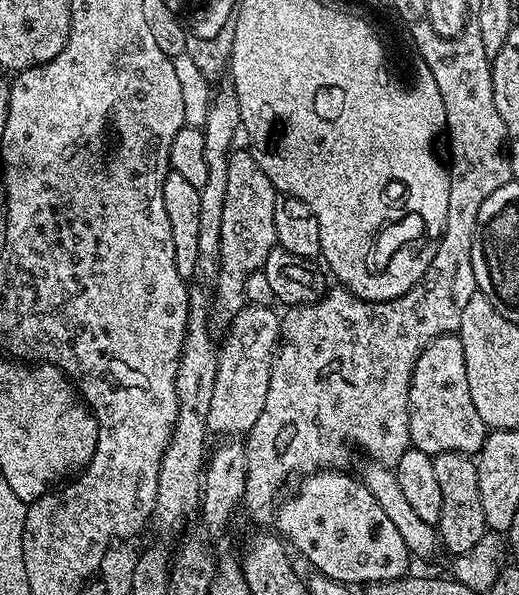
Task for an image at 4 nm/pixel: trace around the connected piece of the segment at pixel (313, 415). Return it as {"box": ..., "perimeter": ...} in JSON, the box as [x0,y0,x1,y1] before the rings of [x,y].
{"box":[242,261,477,513],"perimeter":[[[438,261],[432,265],[432,271],[425,274],[420,282],[410,291],[406,291],[400,297],[392,301],[363,301],[343,287],[325,292],[319,300],[312,301],[308,305],[293,305],[285,308],[280,317],[280,334],[278,352],[272,362],[272,378],[269,383],[269,391],[266,396],[266,405],[262,408],[262,415],[254,423],[251,430],[246,433],[248,451],[248,478],[245,480],[245,491],[242,500],[243,507],[256,513],[259,509],[268,509],[272,500],[276,497],[276,491],[280,487],[280,481],[284,481],[291,475],[292,469],[301,471],[316,471],[327,466],[327,461],[332,461],[340,453],[340,443],[349,437],[352,441],[360,441],[360,445],[368,453],[380,453],[379,460],[389,467],[395,467],[400,456],[410,447],[408,436],[408,386],[412,380],[412,368],[420,357],[420,351],[428,346],[429,341],[435,337],[452,335],[459,330],[462,323],[462,311],[466,303],[470,303],[472,297],[477,296],[476,280],[474,279],[474,267],[472,261]]]}

